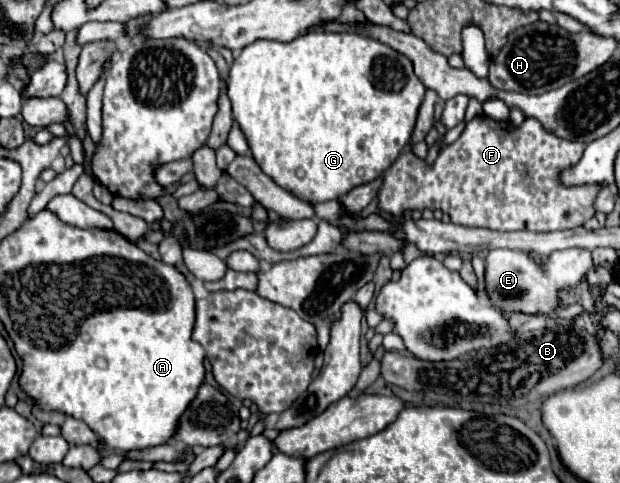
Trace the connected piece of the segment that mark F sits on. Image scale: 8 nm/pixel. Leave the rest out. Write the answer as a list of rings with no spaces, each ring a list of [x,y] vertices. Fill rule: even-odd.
[[[479,114],[479,116],[475,116],[473,120],[469,120],[469,122],[465,124],[465,130],[461,132],[461,136],[459,136],[451,146],[445,146],[445,148],[439,152],[439,156],[437,156],[437,160],[435,160],[433,168],[427,168],[427,164],[425,164],[423,160],[419,160],[417,156],[413,156],[413,152],[407,152],[407,150],[405,150],[405,152],[393,162],[393,166],[385,172],[385,180],[383,180],[383,186],[381,186],[379,196],[377,196],[377,198],[379,198],[379,208],[385,210],[385,212],[389,212],[391,216],[399,216],[399,214],[405,212],[407,208],[411,208],[411,210],[415,210],[415,208],[417,208],[417,210],[441,208],[443,212],[447,212],[447,214],[451,216],[451,222],[453,222],[453,224],[463,224],[463,226],[471,226],[471,228],[489,228],[489,230],[501,230],[501,232],[505,232],[505,230],[531,230],[531,232],[571,230],[571,228],[583,226],[587,220],[591,220],[591,218],[595,216],[593,202],[595,202],[599,190],[603,188],[603,184],[565,186],[565,184],[561,182],[561,172],[567,170],[567,168],[571,168],[571,166],[575,166],[575,164],[581,160],[583,152],[585,152],[585,144],[583,144],[583,142],[563,140],[563,138],[559,138],[559,136],[547,132],[547,130],[543,128],[543,124],[541,124],[537,118],[531,118],[531,116],[529,116],[529,118],[523,120],[521,126],[513,126],[511,122],[497,122],[497,120],[493,120],[493,118],[485,116],[485,114]]]

